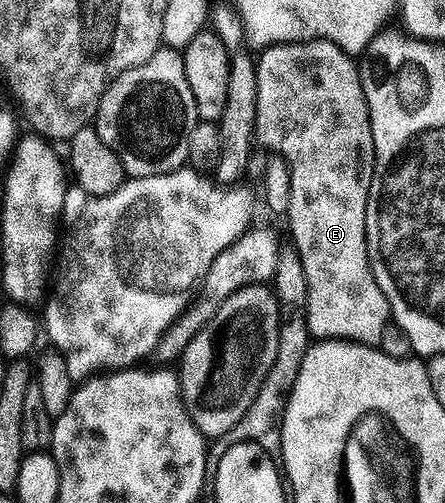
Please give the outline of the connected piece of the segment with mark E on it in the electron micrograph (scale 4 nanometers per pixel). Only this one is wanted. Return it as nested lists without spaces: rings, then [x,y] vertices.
[[[306,39],[303,43],[278,43],[274,47],[265,48],[257,56],[258,92],[256,93],[256,139],[266,147],[275,147],[275,152],[290,166],[290,200],[286,210],[285,222],[290,222],[290,235],[293,247],[300,253],[300,261],[304,265],[304,277],[308,285],[306,294],[306,327],[315,340],[320,339],[348,339],[352,343],[367,345],[381,344],[382,334],[386,331],[386,322],[391,322],[390,306],[380,293],[380,285],[376,285],[376,277],[372,277],[372,269],[366,252],[366,210],[368,209],[368,189],[372,185],[374,172],[374,142],[372,141],[372,125],[370,124],[370,110],[368,101],[362,88],[362,72],[359,64],[351,55],[344,53],[332,41],[327,39]]]

